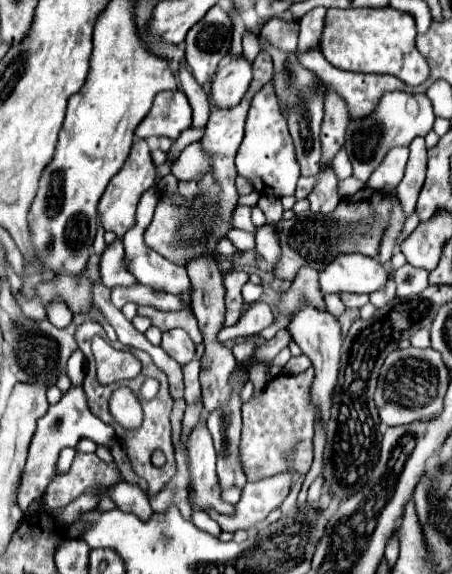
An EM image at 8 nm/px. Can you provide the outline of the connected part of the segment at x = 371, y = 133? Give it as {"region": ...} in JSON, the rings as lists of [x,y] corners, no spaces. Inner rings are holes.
{"region":[[[403,91],[385,93],[371,117],[351,121],[347,127],[345,149],[353,163],[353,177],[365,183],[391,147],[397,147],[397,145],[407,147],[415,137],[419,135],[425,137],[433,129],[433,123],[435,123],[435,115],[427,95],[411,95]]]}

